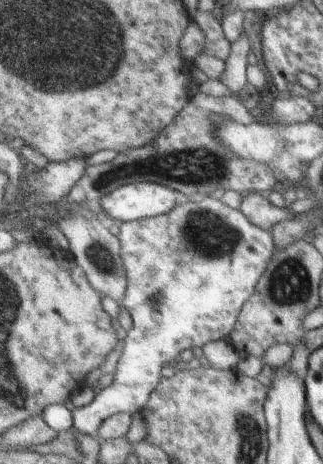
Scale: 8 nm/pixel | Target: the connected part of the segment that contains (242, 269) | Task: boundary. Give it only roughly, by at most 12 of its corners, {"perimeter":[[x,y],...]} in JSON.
{"perimeter":[[220,197],[122,223],[133,319],[98,436],[162,369],[229,341],[277,253]]}

